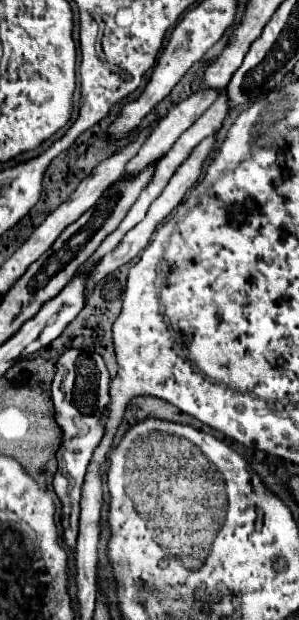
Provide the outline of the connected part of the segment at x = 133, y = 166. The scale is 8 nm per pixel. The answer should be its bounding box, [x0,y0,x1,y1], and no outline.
[123,90,217,176]

